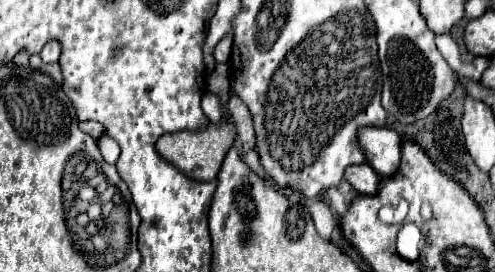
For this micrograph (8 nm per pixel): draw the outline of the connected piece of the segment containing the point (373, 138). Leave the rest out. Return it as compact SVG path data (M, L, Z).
M358 128L358 142L372 168L380 176L392 176L398 170L402 138L392 128Z

